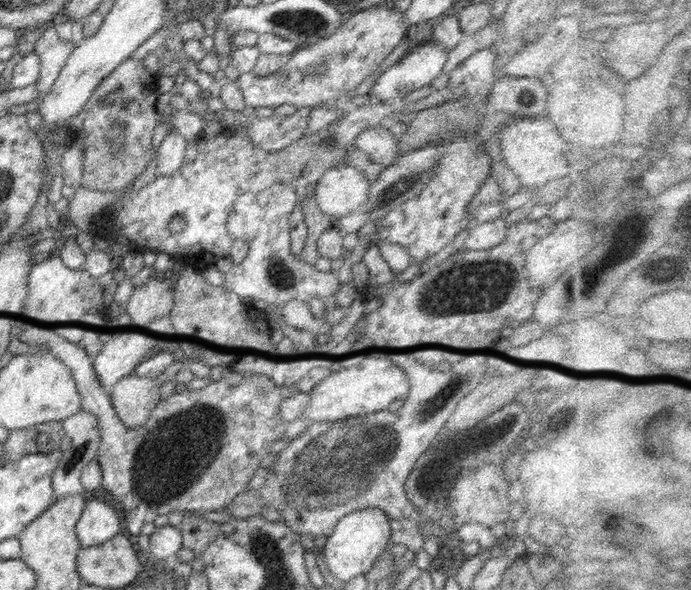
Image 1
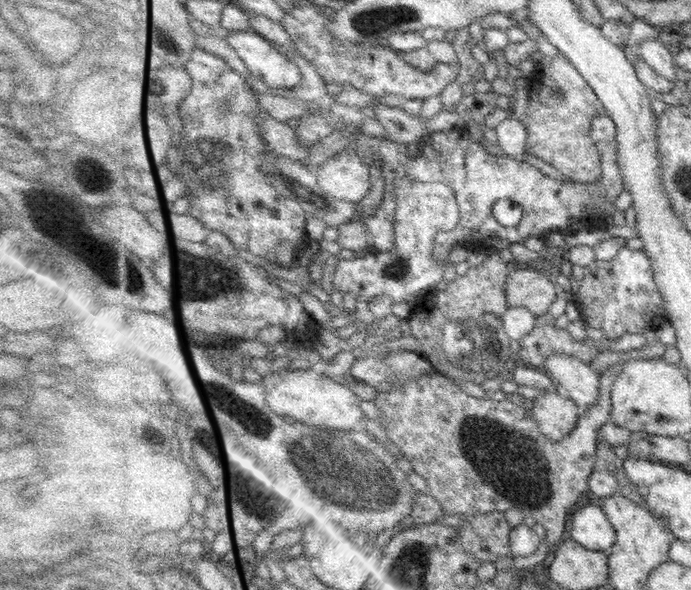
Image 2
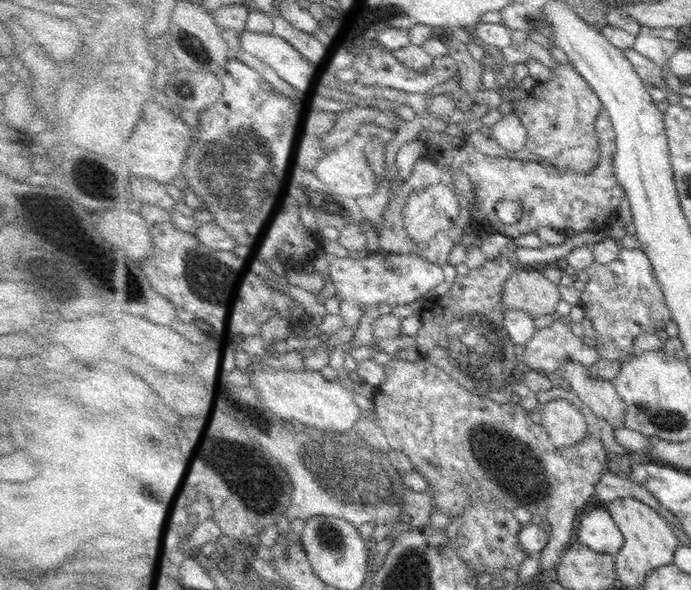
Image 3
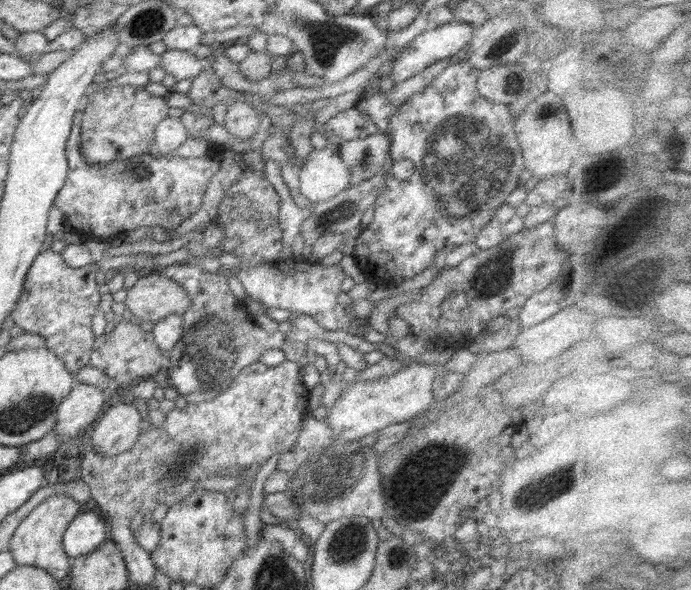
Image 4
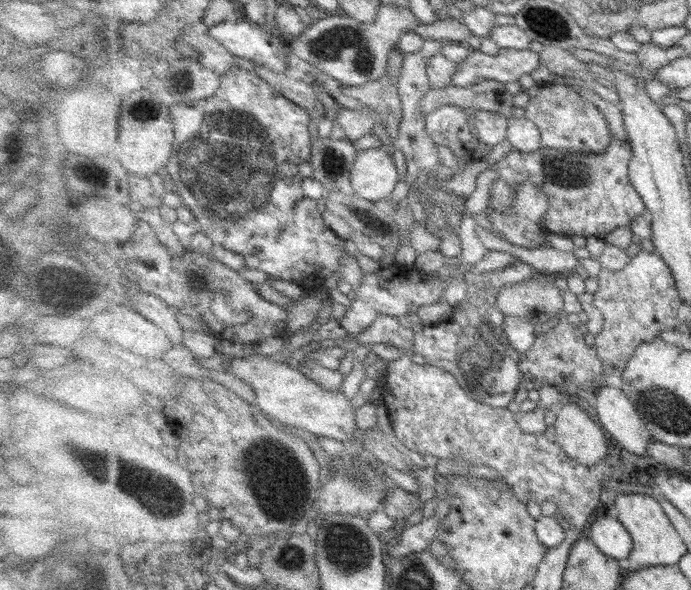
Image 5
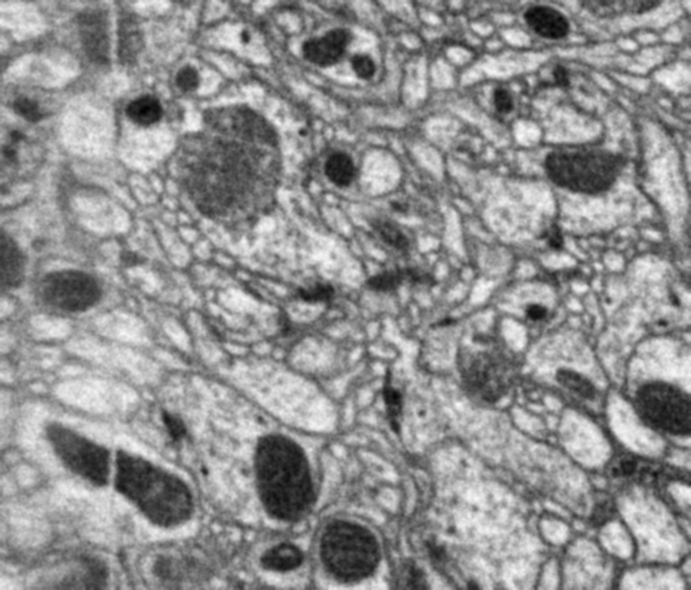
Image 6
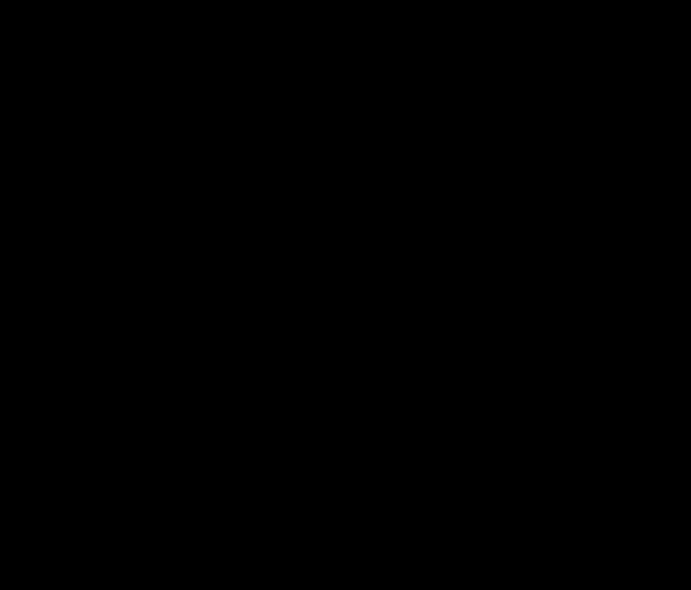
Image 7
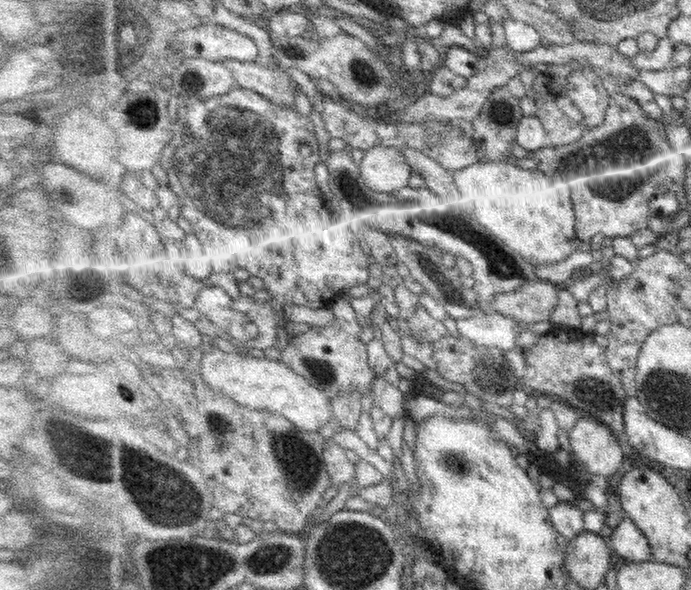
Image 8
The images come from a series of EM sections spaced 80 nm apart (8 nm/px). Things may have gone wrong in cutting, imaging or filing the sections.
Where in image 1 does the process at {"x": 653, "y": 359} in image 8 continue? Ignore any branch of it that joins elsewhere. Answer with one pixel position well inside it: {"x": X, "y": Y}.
{"x": 32, "y": 390}

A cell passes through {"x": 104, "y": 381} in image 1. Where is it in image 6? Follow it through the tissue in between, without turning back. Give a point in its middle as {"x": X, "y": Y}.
{"x": 632, "y": 433}

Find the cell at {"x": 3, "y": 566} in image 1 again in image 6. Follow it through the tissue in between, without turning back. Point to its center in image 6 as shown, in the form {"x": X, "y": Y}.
{"x": 654, "y": 589}

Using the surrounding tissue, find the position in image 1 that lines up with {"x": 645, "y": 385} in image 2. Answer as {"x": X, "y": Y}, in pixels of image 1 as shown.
{"x": 41, "y": 374}

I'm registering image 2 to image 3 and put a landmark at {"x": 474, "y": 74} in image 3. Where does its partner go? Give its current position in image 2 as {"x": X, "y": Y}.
{"x": 479, "y": 76}

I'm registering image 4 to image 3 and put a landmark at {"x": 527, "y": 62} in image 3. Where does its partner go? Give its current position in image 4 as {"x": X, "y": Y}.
{"x": 154, "y": 65}

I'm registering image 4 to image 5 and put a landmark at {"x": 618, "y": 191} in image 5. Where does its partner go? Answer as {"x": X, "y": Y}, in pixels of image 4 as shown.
{"x": 72, "y": 191}

